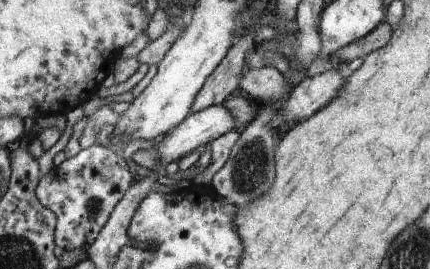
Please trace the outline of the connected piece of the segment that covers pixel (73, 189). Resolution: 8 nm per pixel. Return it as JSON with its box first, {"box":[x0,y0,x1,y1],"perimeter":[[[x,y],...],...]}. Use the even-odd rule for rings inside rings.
{"box":[37,143,137,250],"perimeter":[[[94,143],[67,158],[41,178],[37,195],[42,204],[57,214],[55,241],[60,250],[87,249],[97,240],[117,204],[125,198],[137,179],[132,175],[123,157],[118,156],[111,147]]]}

